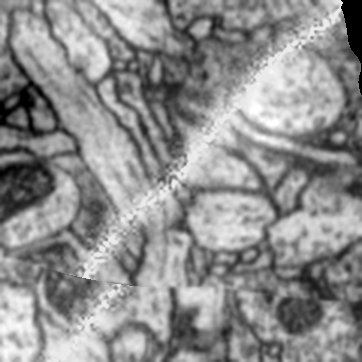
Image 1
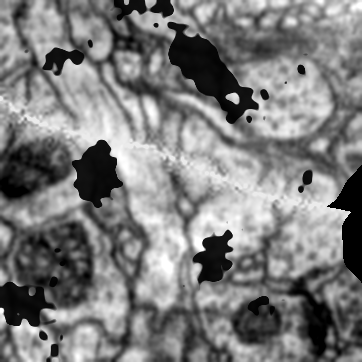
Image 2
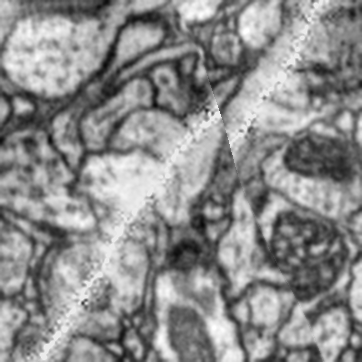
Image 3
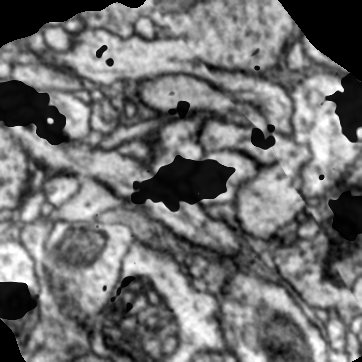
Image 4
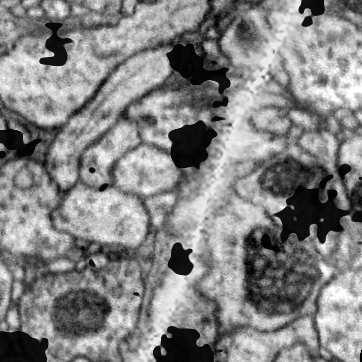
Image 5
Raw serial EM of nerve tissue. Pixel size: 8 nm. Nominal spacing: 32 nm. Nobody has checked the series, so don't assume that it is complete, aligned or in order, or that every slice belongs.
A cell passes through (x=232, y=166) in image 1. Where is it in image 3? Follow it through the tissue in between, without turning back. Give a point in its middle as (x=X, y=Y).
(x=158, y=132)

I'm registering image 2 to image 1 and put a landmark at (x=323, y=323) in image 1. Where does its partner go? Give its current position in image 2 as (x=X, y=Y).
(x=276, y=333)

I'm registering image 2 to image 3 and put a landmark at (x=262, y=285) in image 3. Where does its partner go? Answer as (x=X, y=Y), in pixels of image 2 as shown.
(x=86, y=321)

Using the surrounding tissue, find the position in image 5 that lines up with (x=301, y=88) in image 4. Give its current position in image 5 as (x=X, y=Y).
(x=29, y=163)

